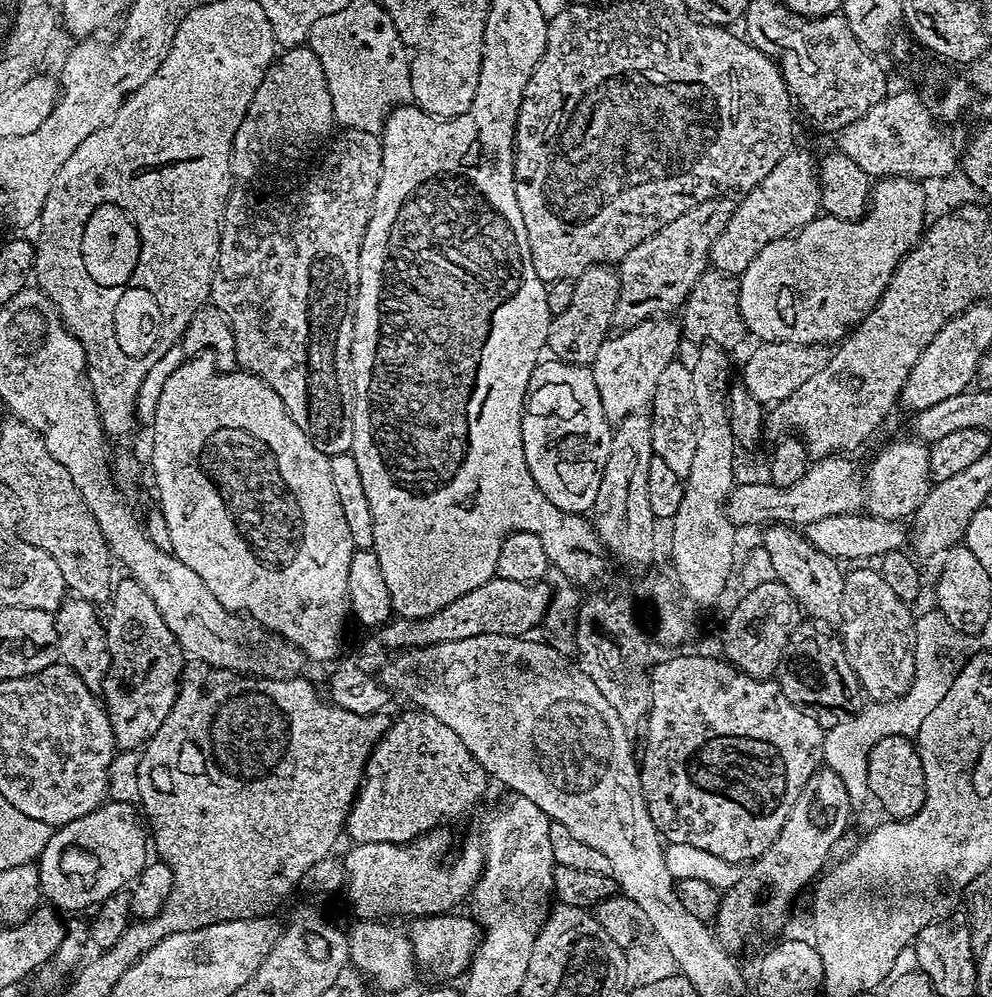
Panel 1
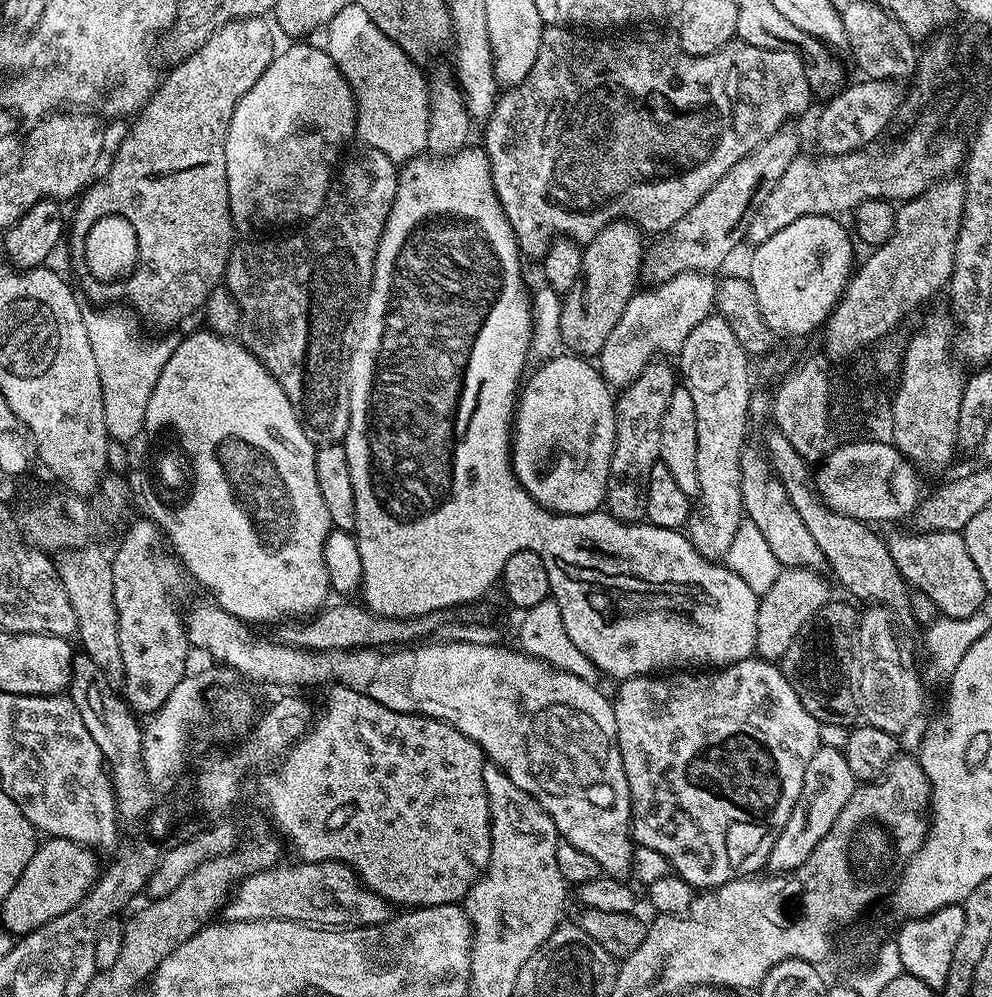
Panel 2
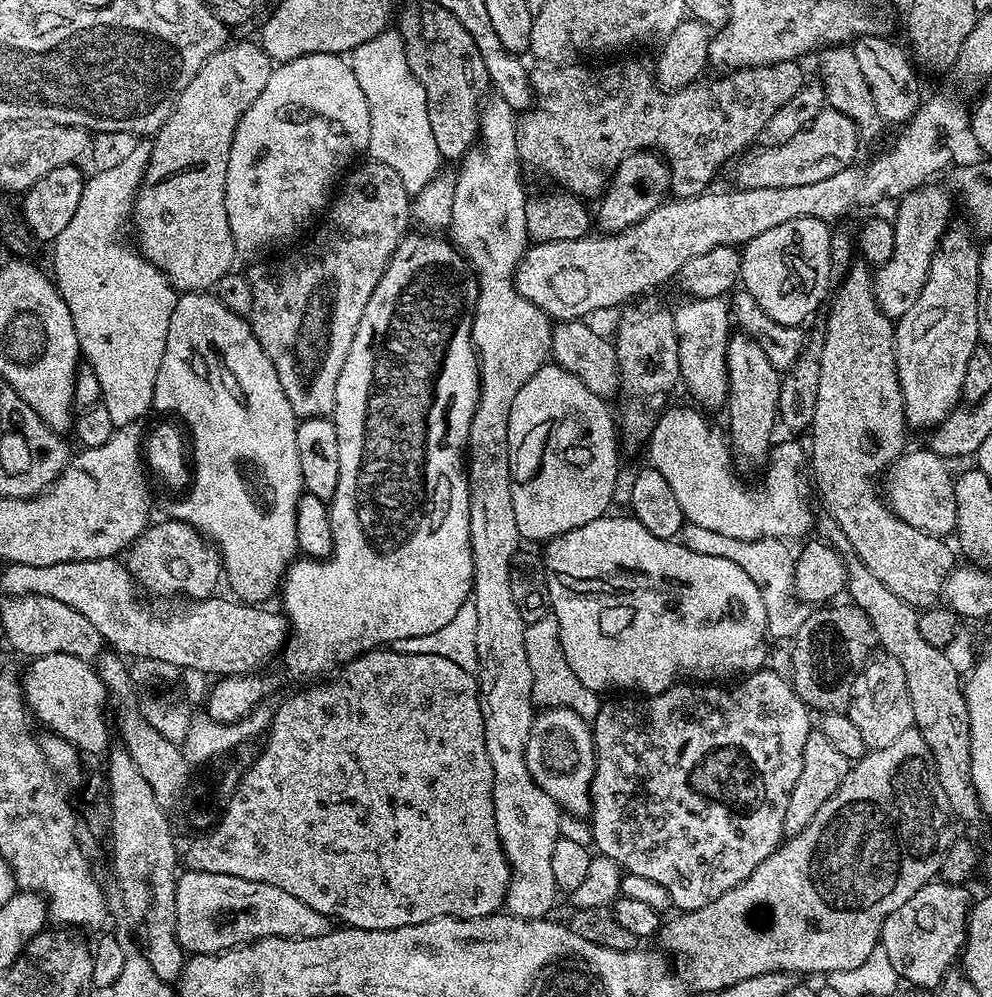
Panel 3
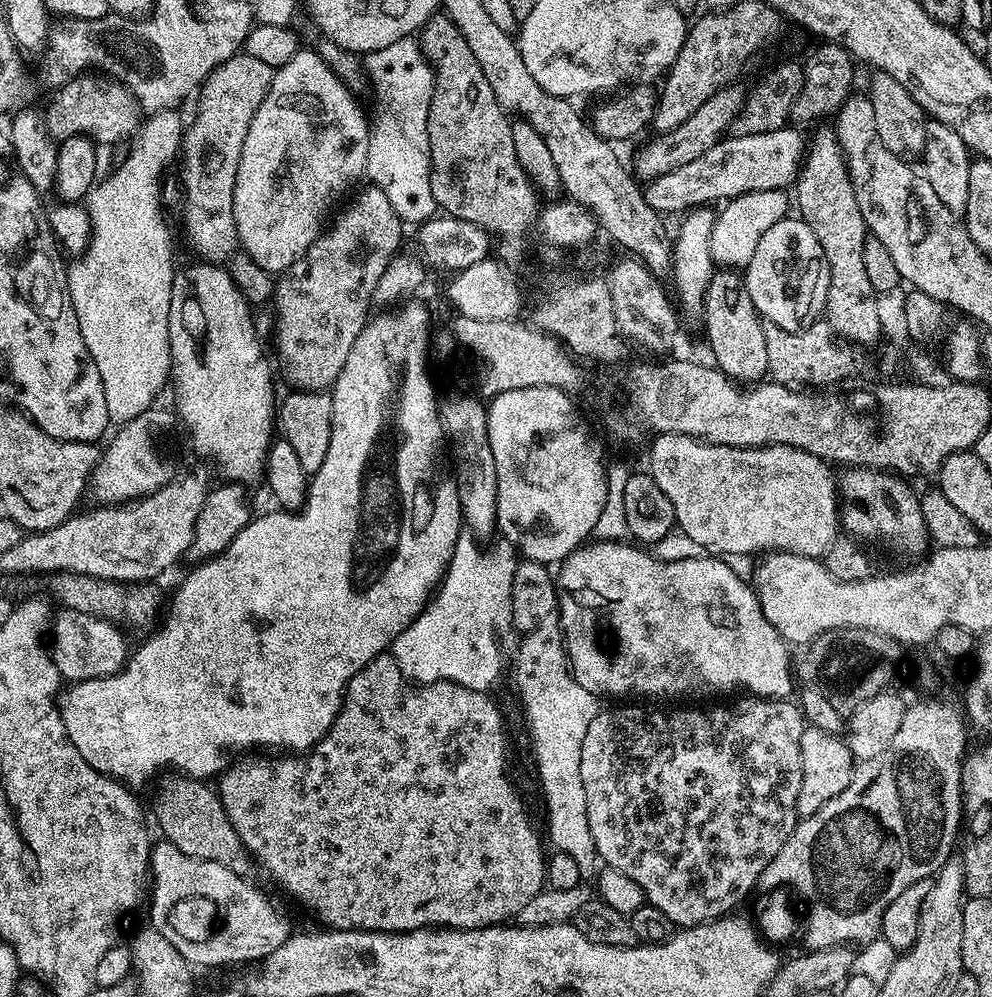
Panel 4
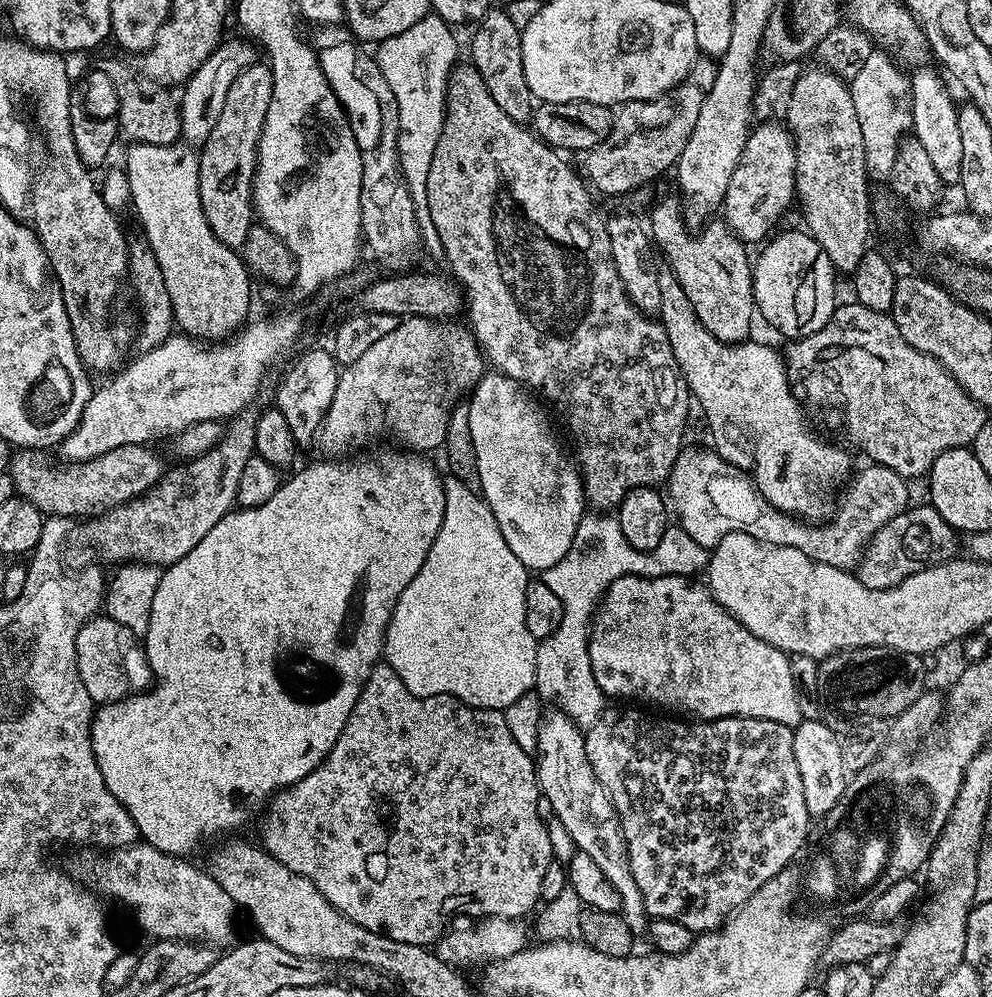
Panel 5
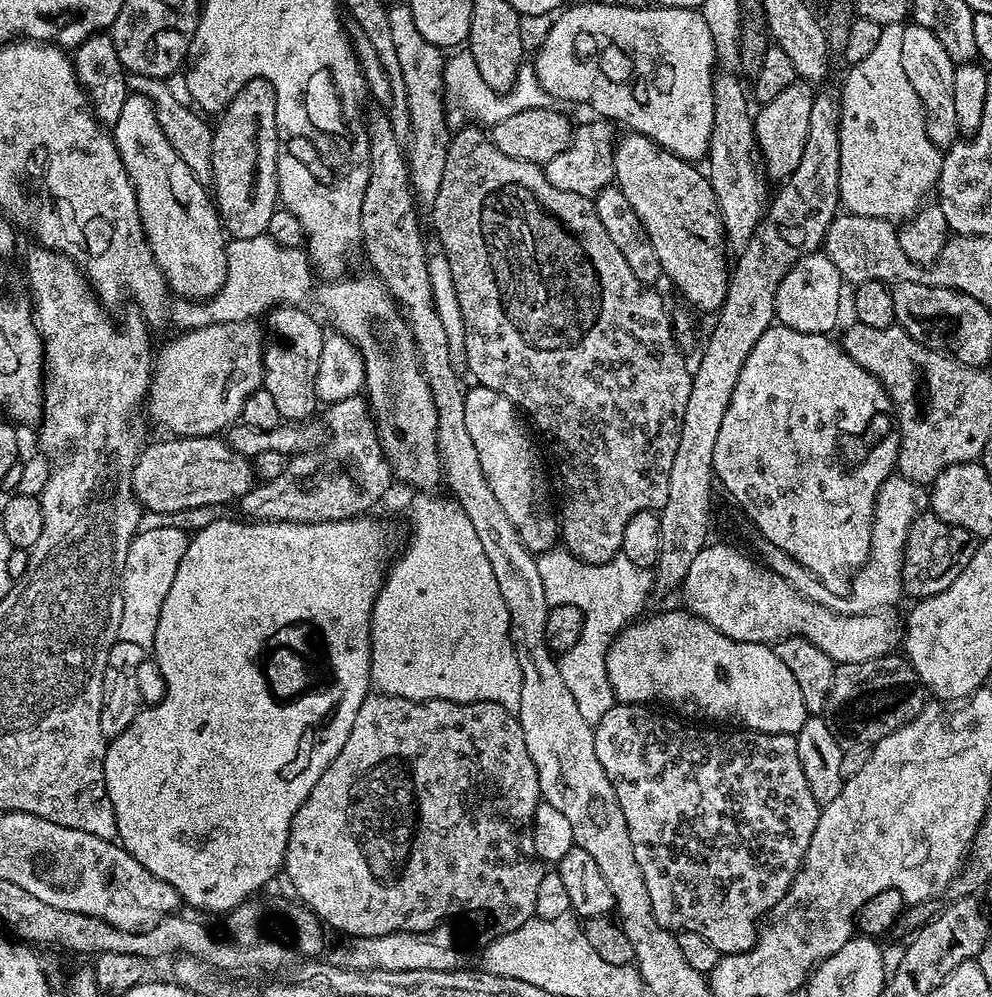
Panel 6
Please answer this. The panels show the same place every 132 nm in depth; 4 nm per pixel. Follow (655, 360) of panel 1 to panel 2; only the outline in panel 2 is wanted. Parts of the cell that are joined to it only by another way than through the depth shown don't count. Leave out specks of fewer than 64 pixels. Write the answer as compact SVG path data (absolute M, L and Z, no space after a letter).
M683 272L669 280L659 281L655 286L648 286L652 288L646 289L645 292L640 290L631 296L626 302L626 310L622 310L618 326L614 326L610 338L606 338L606 346L602 346L598 357L600 375L609 385L623 390L630 382L634 382L634 378L638 378L638 374L642 374L647 364L652 363L661 354L668 354L664 352L679 353L690 330L694 330L694 326L698 326L698 322L702 322L707 316L713 315L716 307L717 281L712 279L711 275L703 272Z

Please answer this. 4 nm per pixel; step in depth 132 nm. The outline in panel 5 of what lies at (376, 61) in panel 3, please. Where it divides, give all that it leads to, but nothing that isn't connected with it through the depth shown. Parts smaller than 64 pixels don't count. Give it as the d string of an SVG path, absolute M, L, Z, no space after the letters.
M429 14L414 22L402 34L379 41L374 55L382 70L382 78L390 82L394 90L394 102L398 102L398 158L400 172L412 195L416 221L420 227L420 239L435 241L434 222L430 218L430 206L426 202L426 178L430 174L430 162L434 162L434 146L444 125L444 107L448 93L448 79L458 63L456 36L453 25L442 16Z

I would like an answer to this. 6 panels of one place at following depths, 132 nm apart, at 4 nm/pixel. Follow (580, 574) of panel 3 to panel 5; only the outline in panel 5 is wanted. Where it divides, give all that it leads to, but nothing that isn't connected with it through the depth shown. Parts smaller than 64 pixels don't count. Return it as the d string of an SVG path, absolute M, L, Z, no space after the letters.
M619 576L604 592L599 609L592 621L592 630L588 642L590 666L594 670L594 678L598 686L604 691L605 697L621 696L624 702L639 702L644 706L657 704L660 708L673 708L673 713L689 712L689 717L700 720L717 720L727 716L741 716L742 718L766 718L770 722L782 722L788 728L795 728L804 719L802 710L798 710L798 694L794 690L794 674L790 674L790 656L781 648L770 646L762 638L750 634L738 618L730 615L708 590L707 583L692 584L686 576Z

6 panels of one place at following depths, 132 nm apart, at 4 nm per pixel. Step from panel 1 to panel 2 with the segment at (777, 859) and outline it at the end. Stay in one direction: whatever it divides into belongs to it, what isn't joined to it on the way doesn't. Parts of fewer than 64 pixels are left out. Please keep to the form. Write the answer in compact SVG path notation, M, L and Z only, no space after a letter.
M822 746L810 758L810 766L806 766L806 778L800 791L798 802L786 818L786 826L782 826L782 834L774 842L774 846L768 855L767 867L773 873L793 872L810 854L814 854L814 846L830 834L830 826L834 826L834 821L838 819L838 814L842 814L842 806L850 802L854 790L858 787L858 782L850 770L850 762L846 762L843 751L839 748L829 748Z

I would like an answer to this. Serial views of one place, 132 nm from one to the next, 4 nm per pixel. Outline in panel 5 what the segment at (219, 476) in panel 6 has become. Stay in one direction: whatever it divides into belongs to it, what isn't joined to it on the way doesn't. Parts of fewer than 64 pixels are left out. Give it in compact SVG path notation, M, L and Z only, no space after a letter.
M131 444L130 446L118 446L98 458L90 458L79 462L69 463L68 468L59 468L51 460L49 453L35 448L16 450L10 456L10 473L13 476L13 486L15 495L21 496L24 500L34 502L38 510L52 516L62 516L73 518L72 516L95 517L97 514L109 509L117 508L120 504L125 504L131 500L137 500L143 492L150 491L159 481L166 471L166 465L160 461L160 456L156 452L151 452L148 444Z

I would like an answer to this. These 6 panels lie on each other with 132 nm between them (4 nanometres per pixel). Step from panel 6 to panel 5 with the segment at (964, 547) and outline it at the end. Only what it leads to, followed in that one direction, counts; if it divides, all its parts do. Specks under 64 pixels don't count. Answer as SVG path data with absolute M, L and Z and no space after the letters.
M923 503L917 508L915 506L905 508L903 512L890 518L890 522L882 526L882 530L872 535L872 540L865 548L864 555L860 557L859 565L854 572L862 586L870 590L893 588L924 568L943 564L957 555L956 529L950 527L946 518L942 518L942 514L938 514L938 510L934 510L931 503Z

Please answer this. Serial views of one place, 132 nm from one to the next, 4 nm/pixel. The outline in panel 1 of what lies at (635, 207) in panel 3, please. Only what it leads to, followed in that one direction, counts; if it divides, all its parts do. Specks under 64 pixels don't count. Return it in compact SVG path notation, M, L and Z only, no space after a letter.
M597 266L586 269L574 283L574 298L570 306L562 314L551 317L546 348L555 359L566 364L588 366L600 353L602 342L613 331L612 319L620 293L620 278L611 267Z

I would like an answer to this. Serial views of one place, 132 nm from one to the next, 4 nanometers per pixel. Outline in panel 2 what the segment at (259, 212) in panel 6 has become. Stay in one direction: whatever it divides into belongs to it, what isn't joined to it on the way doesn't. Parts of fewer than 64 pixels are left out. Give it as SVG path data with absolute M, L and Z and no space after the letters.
M251 16L245 20L232 20L226 26L222 26L205 44L201 44L194 54L183 57L179 61L177 68L172 73L163 77L162 83L153 94L147 107L143 109L131 121L132 129L128 132L128 137L120 144L120 149L116 152L116 157L112 160L112 165L108 168L108 173L104 177L88 185L79 197L80 205L76 208L76 213L70 216L70 236L72 232L72 268L76 271L76 276L80 279L80 284L84 287L84 292L92 302L127 302L133 309L136 309L149 325L157 324L160 328L168 328L171 324L179 322L183 316L188 316L191 312L199 313L203 309L206 298L210 290L221 287L224 271L228 269L228 259L232 253L234 237L232 228L234 221L230 214L228 205L228 187L226 186L226 134L230 126L230 118L234 114L234 106L262 78L266 66L270 66L274 55L272 48L272 32L268 29L269 21L259 16Z

